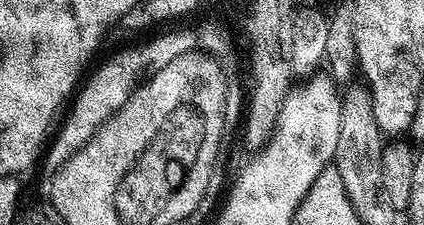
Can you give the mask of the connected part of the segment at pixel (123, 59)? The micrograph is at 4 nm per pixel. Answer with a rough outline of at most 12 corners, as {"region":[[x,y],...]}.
{"region":[[197,31],[166,32],[106,59],[81,85],[42,165],[58,171]]}

